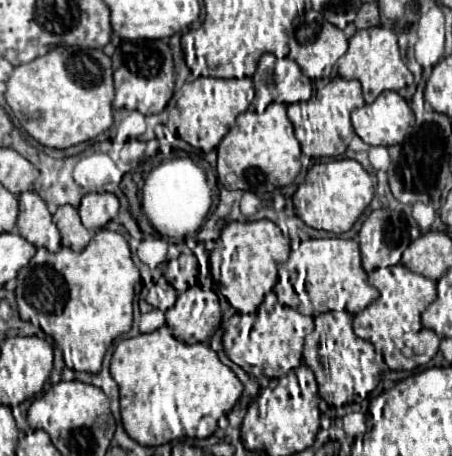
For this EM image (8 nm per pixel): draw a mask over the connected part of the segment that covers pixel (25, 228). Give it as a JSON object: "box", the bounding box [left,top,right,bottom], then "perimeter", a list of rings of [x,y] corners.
{"box":[17,192,61,252],"perimeter":[[[37,192],[19,194],[19,218],[17,218],[19,234],[29,240],[35,248],[47,248],[51,252],[61,248],[61,236],[57,226],[51,220],[51,212],[47,210],[45,200]]]}

